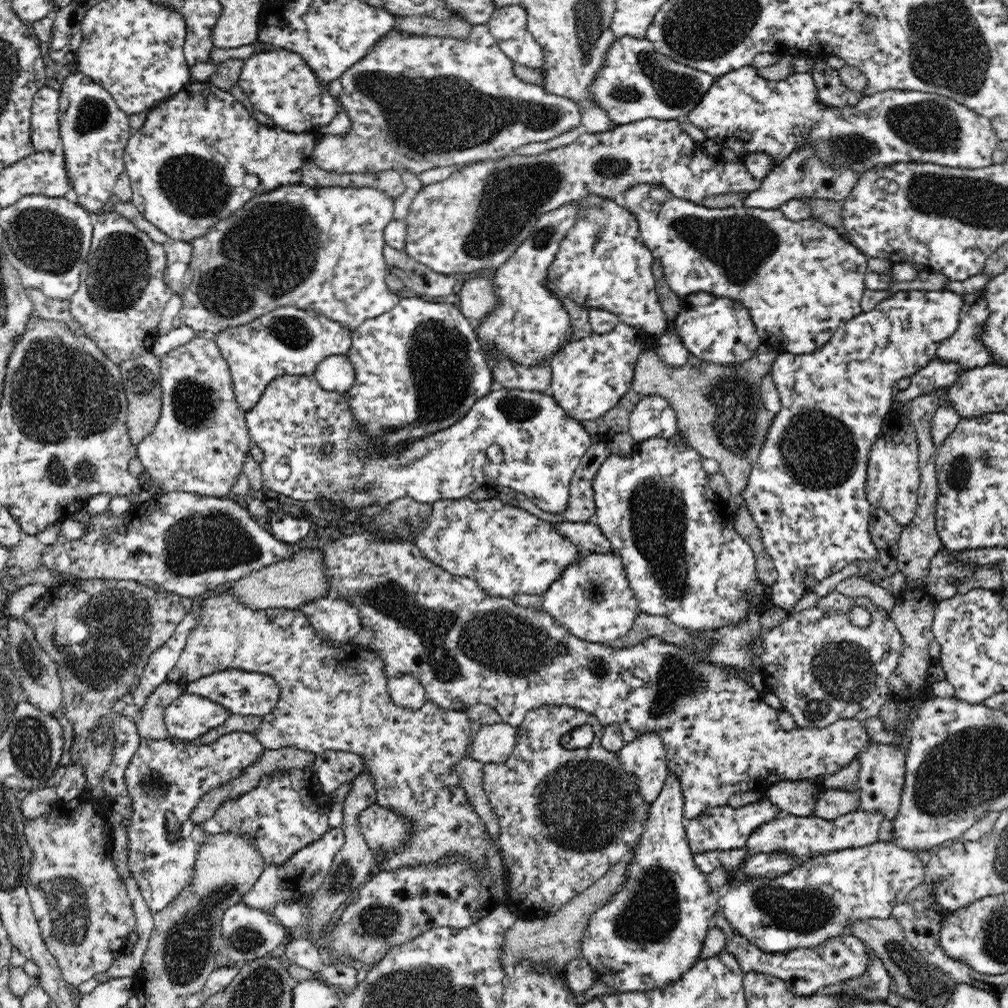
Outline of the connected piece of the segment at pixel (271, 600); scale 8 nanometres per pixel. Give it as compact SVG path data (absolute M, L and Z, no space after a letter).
M306 548L288 560L280 560L235 581L229 592L252 610L296 609L308 601L328 596L329 581L323 569L323 554Z

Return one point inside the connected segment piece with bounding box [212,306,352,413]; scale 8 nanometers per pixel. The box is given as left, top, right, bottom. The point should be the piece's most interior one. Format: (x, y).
(287, 341)

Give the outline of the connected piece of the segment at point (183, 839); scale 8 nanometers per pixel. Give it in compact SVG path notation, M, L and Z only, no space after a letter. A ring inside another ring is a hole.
M240 731L225 734L216 742L203 745L170 739L145 739L138 745L124 773L124 783L132 799L132 816L130 820L121 821L128 838L127 869L153 913L166 908L190 884L198 850L208 836L202 831L201 826L192 823L190 819L190 814L198 805L198 801L210 793L210 790L239 778L244 768L260 760L262 752L264 747L256 735Z

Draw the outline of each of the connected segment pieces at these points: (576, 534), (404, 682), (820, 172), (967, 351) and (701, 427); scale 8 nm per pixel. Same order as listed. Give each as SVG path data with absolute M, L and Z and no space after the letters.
M556 522L552 523L552 527L556 527L560 535L570 539L582 553L599 552L602 554L602 552L614 551L610 540L602 534L602 529L593 523Z
M396 674L388 678L390 700L402 708L420 710L426 704L425 690L413 674Z
M806 144L802 150L794 150L788 158L784 158L778 165L774 165L771 171L761 179L758 190L748 193L740 206L763 208L764 210L778 209L781 204L790 199L824 199L842 202L850 196L854 186L858 184L858 174L849 168L838 168L831 164L824 164Z
M983 290L962 296L964 307L960 314L959 326L951 338L938 346L936 356L942 361L962 367L966 372L992 364L994 357L982 345L984 326L990 314Z
M760 344L756 354L742 365L723 366L705 362L698 367L683 365L672 368L660 361L654 348L640 350L634 380L630 390L620 402L598 420L582 421L593 443L606 443L616 434L629 432L629 416L639 400L650 395L665 398L676 411L678 431L702 458L711 458L718 465L718 472L726 478L729 489L736 496L742 495L751 466L758 458L768 436L773 416L762 402L760 387L778 354L773 347Z

